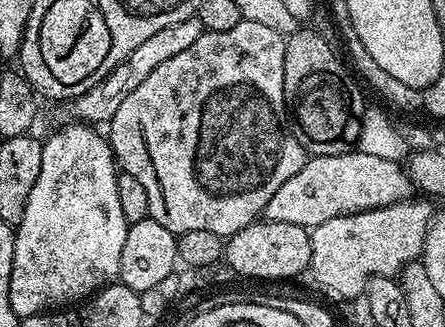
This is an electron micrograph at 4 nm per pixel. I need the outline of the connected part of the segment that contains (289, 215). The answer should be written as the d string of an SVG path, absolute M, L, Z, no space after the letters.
M358 150L311 156L304 159L301 170L297 170L297 174L288 178L276 190L273 198L269 198L262 219L293 222L293 226L310 230L321 226L321 222L329 222L329 218L400 204L402 200L412 199L416 192L411 176L400 161L376 158Z

